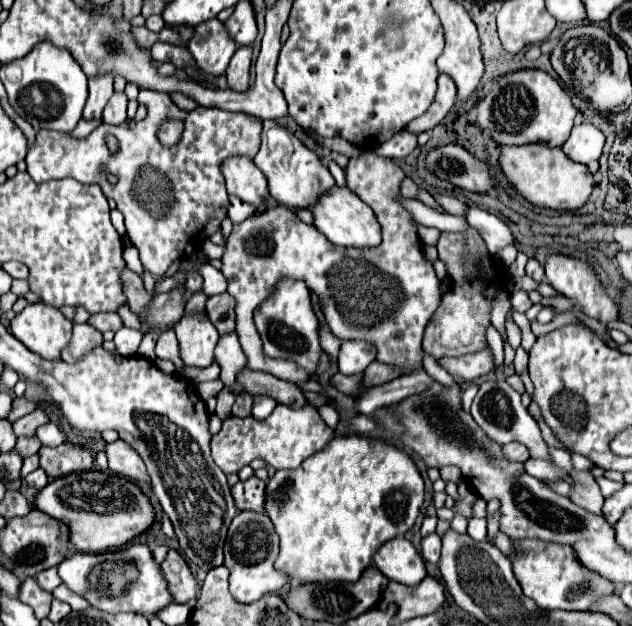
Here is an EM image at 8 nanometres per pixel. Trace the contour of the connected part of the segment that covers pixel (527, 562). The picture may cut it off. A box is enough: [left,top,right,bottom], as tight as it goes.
[513,540,615,610]

